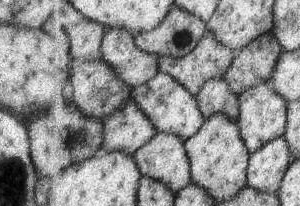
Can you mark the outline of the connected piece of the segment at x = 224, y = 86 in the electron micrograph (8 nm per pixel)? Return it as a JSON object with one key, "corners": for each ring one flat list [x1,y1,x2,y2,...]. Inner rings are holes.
{"corners":[[224,78,210,79,196,97,206,119,215,114,225,114,237,123,241,114,239,96,229,87]]}

